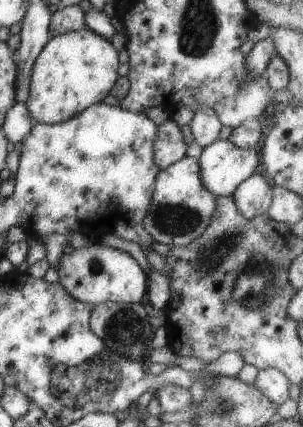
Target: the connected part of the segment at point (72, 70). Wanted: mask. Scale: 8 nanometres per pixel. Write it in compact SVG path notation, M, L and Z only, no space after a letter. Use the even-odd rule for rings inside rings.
M86 26L53 35L33 63L25 106L33 122L55 124L103 100L117 80L117 51L109 40Z

